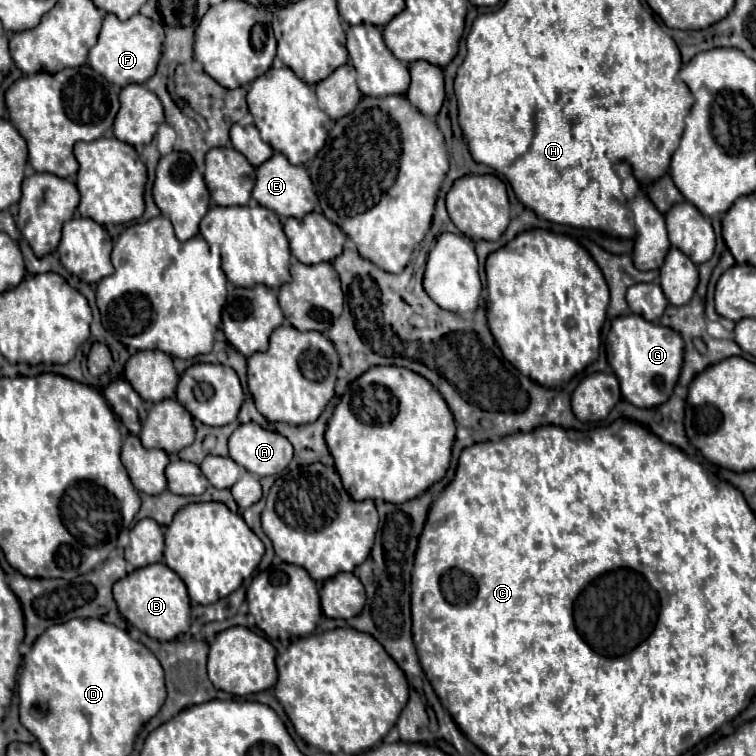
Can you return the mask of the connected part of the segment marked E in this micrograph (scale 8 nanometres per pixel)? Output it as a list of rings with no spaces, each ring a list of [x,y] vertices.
[[[276,152],[268,162],[264,162],[264,166],[256,170],[256,186],[252,190],[252,198],[282,218],[302,218],[316,206],[316,192],[306,168],[292,166],[280,152]]]

